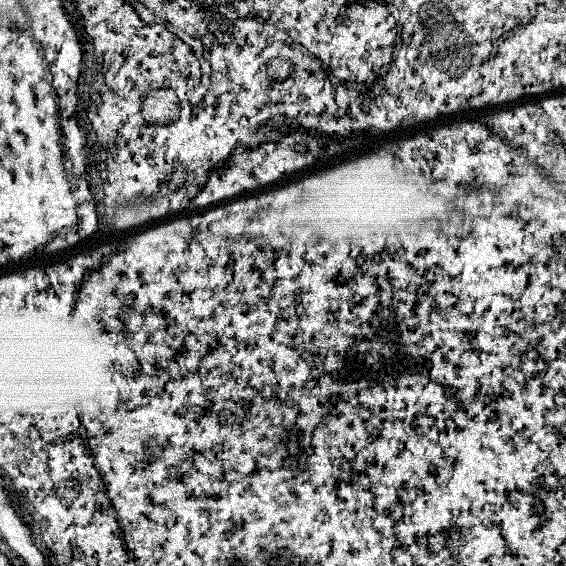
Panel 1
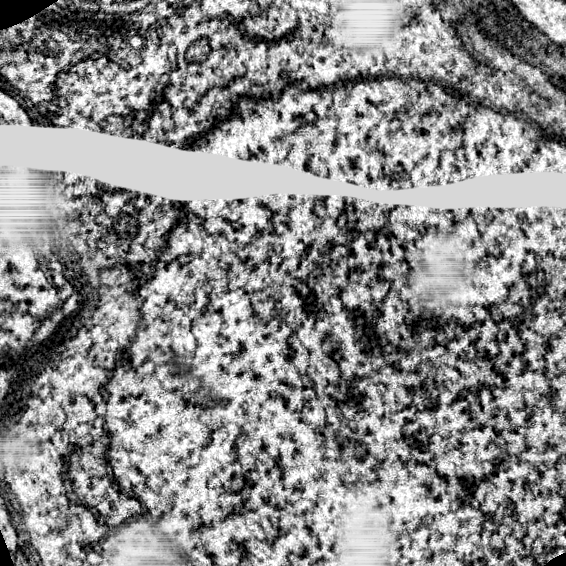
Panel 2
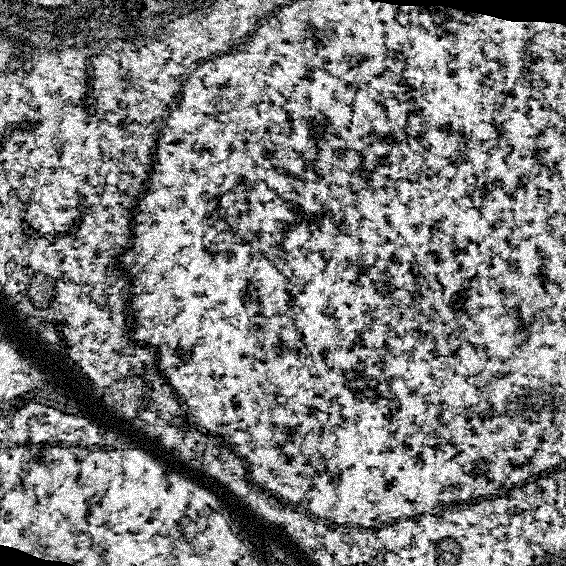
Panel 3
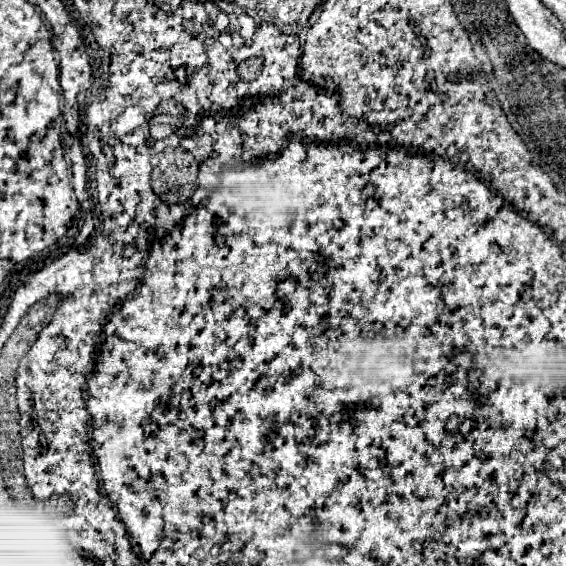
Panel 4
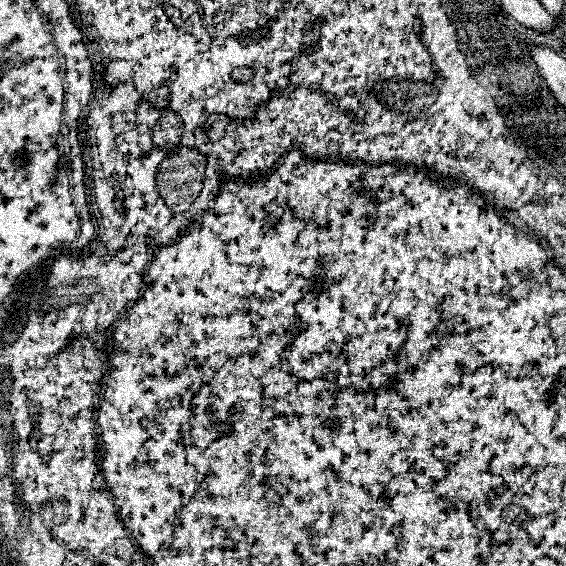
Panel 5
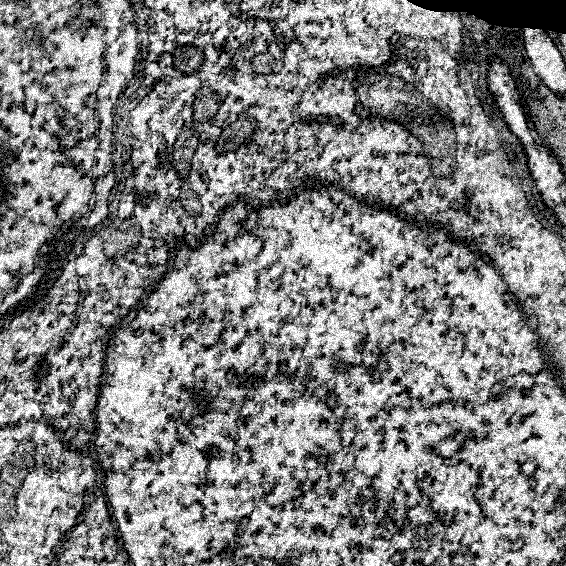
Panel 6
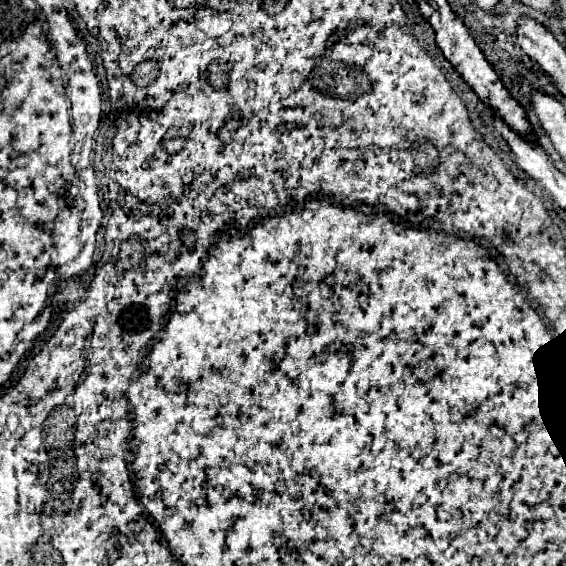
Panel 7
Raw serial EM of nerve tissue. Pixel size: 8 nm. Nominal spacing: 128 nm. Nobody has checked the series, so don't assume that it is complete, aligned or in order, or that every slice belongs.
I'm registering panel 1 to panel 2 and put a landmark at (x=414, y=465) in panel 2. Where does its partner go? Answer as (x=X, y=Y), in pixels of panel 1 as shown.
(x=355, y=476)

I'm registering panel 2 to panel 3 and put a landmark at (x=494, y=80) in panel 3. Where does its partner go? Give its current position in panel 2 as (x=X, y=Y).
(x=565, y=387)

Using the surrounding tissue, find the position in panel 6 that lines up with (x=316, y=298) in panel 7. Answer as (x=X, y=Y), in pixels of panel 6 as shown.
(x=313, y=304)

